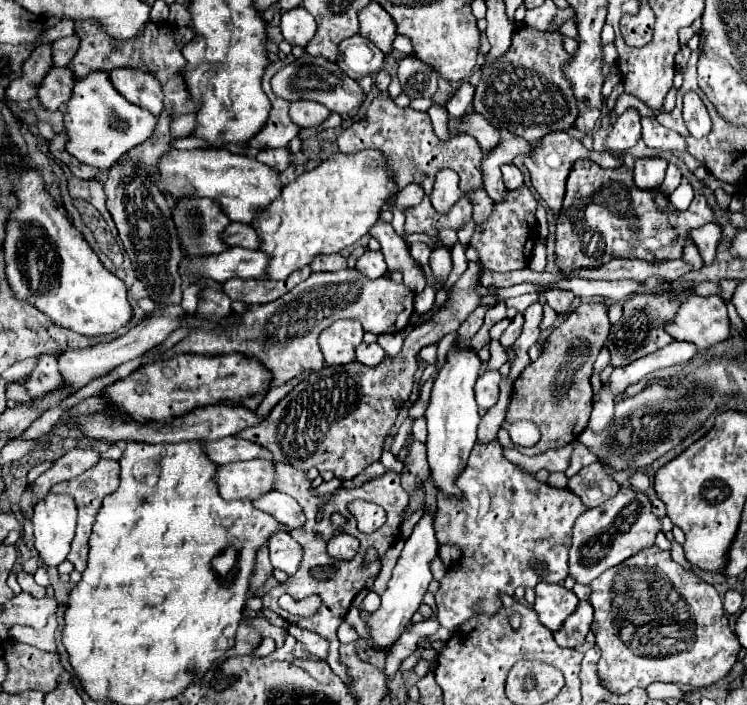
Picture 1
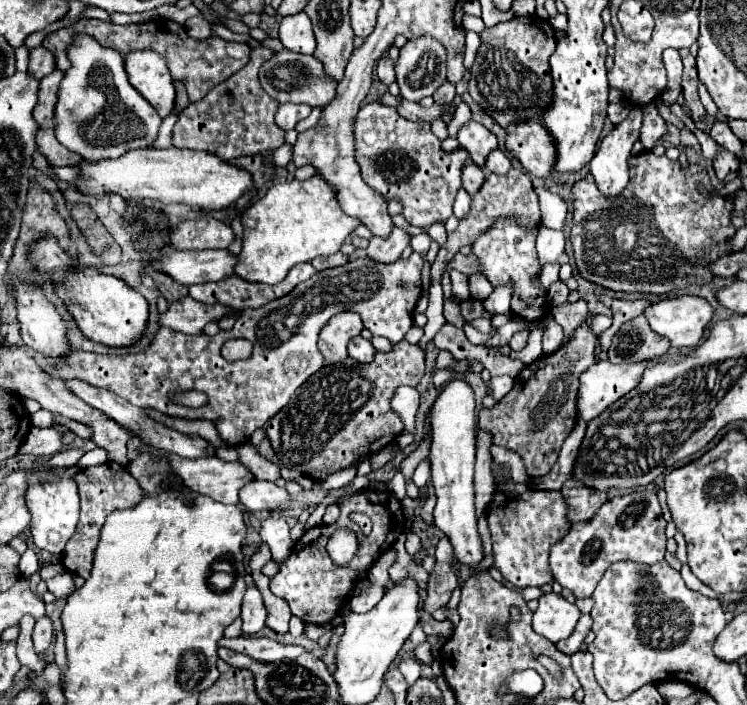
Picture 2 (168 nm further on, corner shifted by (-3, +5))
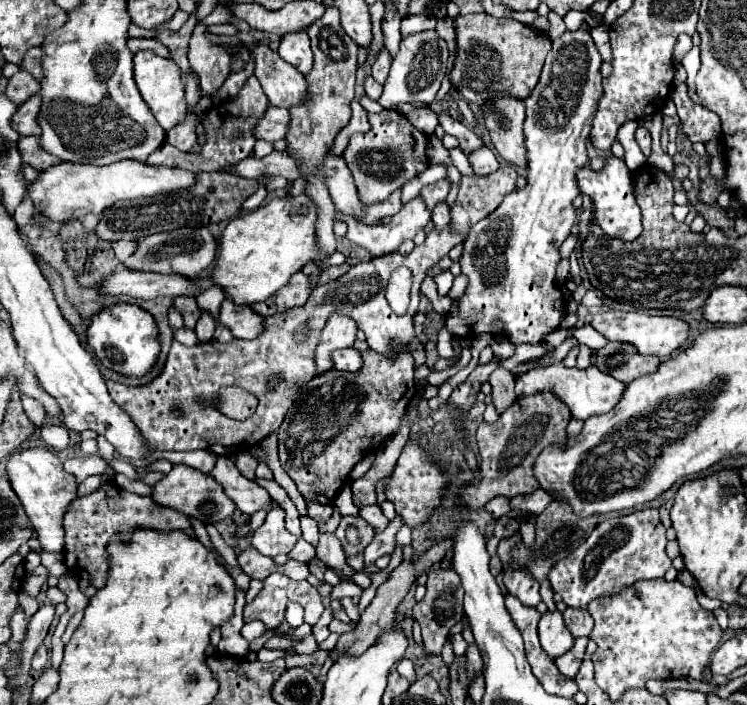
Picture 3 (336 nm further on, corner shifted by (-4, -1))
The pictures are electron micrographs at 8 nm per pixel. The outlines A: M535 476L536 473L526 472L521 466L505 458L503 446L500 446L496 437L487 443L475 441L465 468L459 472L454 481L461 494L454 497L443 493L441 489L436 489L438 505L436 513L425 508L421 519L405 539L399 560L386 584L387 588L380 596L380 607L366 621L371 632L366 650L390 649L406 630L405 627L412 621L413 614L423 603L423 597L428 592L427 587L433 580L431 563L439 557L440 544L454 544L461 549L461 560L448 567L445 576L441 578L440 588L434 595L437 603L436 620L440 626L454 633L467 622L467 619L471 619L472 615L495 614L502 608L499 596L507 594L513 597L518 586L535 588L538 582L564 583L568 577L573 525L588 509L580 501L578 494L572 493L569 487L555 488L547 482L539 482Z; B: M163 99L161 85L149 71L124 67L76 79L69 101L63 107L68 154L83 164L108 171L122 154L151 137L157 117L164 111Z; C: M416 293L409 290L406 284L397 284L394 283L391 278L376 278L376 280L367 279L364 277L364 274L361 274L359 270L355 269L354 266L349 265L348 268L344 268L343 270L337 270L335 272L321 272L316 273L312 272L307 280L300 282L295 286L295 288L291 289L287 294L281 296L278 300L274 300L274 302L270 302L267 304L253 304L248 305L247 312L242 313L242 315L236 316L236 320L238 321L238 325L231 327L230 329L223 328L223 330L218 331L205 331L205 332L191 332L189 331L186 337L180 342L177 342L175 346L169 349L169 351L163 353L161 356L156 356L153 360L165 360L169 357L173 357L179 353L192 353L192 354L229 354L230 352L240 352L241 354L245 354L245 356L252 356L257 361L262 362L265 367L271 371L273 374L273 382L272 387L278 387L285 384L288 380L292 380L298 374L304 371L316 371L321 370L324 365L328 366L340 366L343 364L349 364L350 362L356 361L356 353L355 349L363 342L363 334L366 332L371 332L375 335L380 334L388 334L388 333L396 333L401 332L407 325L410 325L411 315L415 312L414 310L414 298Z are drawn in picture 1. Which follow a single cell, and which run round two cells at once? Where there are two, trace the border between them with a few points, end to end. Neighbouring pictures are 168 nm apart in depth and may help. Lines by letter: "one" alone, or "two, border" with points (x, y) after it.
A: two, border (436, 513), (433, 520), (434, 534), (439, 545)
B: two, border (110, 73), (108, 76), (111, 84), (124, 97), (148, 109), (156, 117)
C: two, border (365, 332), (356, 320), (343, 318), (333, 321), (318, 336), (318, 346), (325, 364)

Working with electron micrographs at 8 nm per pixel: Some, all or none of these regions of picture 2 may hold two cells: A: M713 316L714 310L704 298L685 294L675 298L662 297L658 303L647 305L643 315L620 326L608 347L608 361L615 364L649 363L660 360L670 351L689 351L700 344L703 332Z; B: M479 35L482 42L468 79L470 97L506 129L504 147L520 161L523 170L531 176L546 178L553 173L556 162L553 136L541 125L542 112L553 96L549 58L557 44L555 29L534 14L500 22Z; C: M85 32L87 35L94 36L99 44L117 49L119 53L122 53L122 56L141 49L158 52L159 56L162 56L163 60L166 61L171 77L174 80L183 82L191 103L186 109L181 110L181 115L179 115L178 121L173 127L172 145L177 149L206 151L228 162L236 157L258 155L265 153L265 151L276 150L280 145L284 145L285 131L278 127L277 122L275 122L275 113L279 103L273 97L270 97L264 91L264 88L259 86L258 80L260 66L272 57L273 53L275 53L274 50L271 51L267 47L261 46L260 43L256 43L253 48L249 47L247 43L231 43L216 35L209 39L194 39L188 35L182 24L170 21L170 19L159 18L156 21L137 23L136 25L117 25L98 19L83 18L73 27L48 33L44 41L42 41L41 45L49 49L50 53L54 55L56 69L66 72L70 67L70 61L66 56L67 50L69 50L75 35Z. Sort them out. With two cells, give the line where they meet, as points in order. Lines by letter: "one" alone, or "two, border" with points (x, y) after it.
A: two, border (643, 314), (648, 326), (663, 336), (669, 342), (672, 350)
B: two, border (540, 122), (525, 120), (520, 123), (511, 123), (505, 128)
C: two, border (251, 48), (248, 60), (243, 66), (222, 82), (214, 85), (200, 99), (191, 103)

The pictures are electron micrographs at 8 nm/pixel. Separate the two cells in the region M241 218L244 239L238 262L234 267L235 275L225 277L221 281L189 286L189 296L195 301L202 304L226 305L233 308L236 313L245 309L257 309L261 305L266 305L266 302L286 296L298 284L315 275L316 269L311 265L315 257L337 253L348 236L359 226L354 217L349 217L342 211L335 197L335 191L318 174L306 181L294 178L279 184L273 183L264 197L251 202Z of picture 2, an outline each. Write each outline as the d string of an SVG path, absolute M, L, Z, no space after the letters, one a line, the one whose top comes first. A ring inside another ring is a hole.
M318 174L306 181L294 178L273 183L264 197L251 202L241 218L244 239L234 273L244 281L269 286L284 280L295 265L337 253L359 226L354 217L342 211L335 191Z
M311 262L300 263L290 269L290 272L286 274L284 280L272 286L250 283L249 281L240 279L235 274L230 277L225 277L221 281L191 285L189 286L189 296L195 301L202 302L202 304L218 303L233 308L234 312L239 313L245 309L257 309L261 305L266 305L266 302L286 296L294 287L310 279L315 273L316 269L311 265Z

